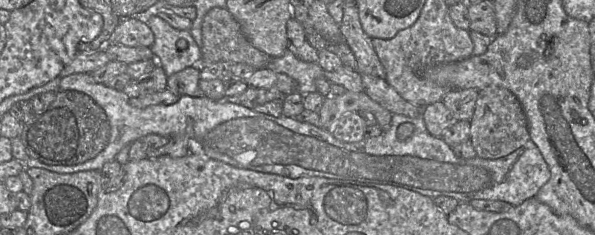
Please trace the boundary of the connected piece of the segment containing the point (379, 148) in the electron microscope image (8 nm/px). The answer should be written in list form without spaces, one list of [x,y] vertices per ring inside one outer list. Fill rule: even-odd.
[[[76,73],[63,77],[60,90],[77,90],[91,96],[106,112],[111,125],[111,139],[107,147],[94,159],[82,164],[64,166],[49,165],[39,160],[29,158],[25,168],[42,168],[61,174],[71,174],[86,170],[98,170],[105,163],[116,158],[118,153],[134,141],[147,135],[160,135],[171,138],[184,138],[187,141],[189,154],[201,158],[222,161],[230,166],[253,170],[261,173],[276,174],[292,179],[300,177],[324,177],[338,180],[353,180],[355,182],[376,182],[408,189],[434,199],[438,196],[448,196],[459,203],[469,203],[475,199],[500,200],[512,206],[518,206],[525,200],[535,197],[539,189],[550,179],[550,170],[540,150],[531,139],[513,153],[498,159],[483,159],[474,157],[464,159],[457,157],[442,137],[432,136],[425,125],[422,115],[411,118],[393,114],[390,126],[377,137],[364,138],[359,142],[343,142],[336,139],[329,130],[315,125],[300,122],[286,116],[274,117],[257,112],[241,105],[222,100],[215,101],[205,96],[181,96],[172,105],[153,105],[146,108],[136,108],[130,104],[130,98],[123,92],[97,83],[89,73]],[[403,123],[414,125],[414,133],[407,140],[399,140],[398,128]]]

